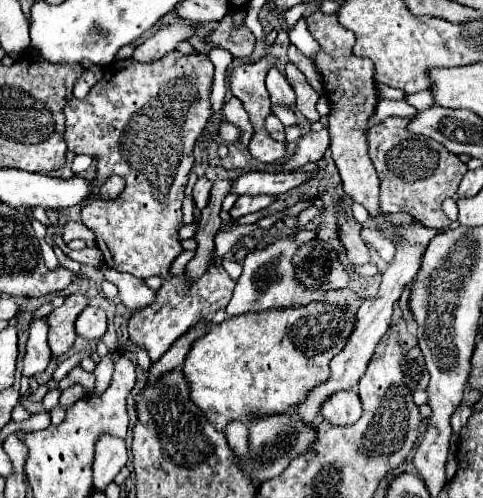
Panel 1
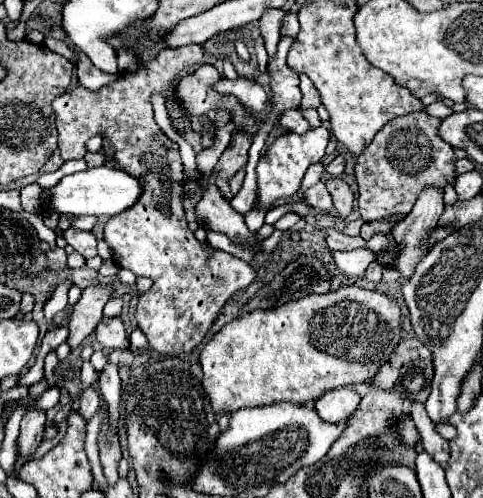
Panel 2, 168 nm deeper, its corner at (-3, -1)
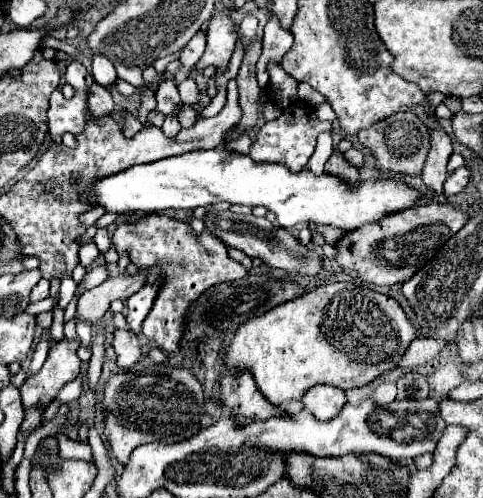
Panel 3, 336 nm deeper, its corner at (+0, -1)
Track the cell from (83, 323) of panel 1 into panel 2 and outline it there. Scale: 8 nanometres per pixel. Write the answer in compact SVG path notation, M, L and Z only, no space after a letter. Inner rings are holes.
M105 317L95 329L95 335L97 335L97 341L107 349L123 349L123 351L129 349L129 337L119 317L113 317L113 319Z

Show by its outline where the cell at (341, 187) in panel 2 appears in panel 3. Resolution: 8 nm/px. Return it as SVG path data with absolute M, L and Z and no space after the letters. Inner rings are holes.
M334 151L332 157L328 159L328 163L326 163L326 173L344 179L344 183L350 183L350 185L356 185L356 181L360 179L358 169L352 167L352 165L344 159L344 155L342 155L340 151Z

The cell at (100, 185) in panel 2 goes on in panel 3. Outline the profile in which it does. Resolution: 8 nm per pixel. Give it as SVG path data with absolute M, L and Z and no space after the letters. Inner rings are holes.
M224 145L208 151L192 151L160 159L154 163L134 165L120 173L96 179L90 191L82 193L82 199L92 207L102 207L106 213L154 213L166 209L196 209L210 207L220 201L240 205L264 205L276 213L278 223L290 229L296 223L322 223L352 231L364 223L378 221L380 217L408 209L418 193L398 179L364 181L356 187L348 187L338 177L322 173L316 177L312 171L290 173L284 165L256 165L248 155L238 155Z

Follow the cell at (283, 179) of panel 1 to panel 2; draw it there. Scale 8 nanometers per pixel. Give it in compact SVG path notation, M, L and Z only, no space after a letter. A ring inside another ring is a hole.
M343 155L335 157L335 159L325 167L325 171L327 171L331 177L339 177L339 175L345 171L345 157L343 157Z

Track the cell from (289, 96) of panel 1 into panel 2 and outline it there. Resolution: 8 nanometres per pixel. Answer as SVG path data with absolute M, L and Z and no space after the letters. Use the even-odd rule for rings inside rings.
M267 9L267 13L263 13L263 17L259 19L261 35L265 39L265 47L267 47L269 57L273 57L275 51L277 51L281 19L283 19L283 11L279 11L279 9Z

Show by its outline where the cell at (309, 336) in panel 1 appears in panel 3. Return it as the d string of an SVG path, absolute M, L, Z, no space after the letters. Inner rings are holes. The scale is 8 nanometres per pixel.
M332 283L322 285L288 303L282 303L272 311L252 317L244 325L240 325L234 339L226 347L224 365L234 375L252 371L258 391L278 407L286 401L302 399L310 387L320 383L328 383L348 391L374 381L378 375L398 365L414 335L416 329L412 327L396 299L370 289L362 289L354 283Z

